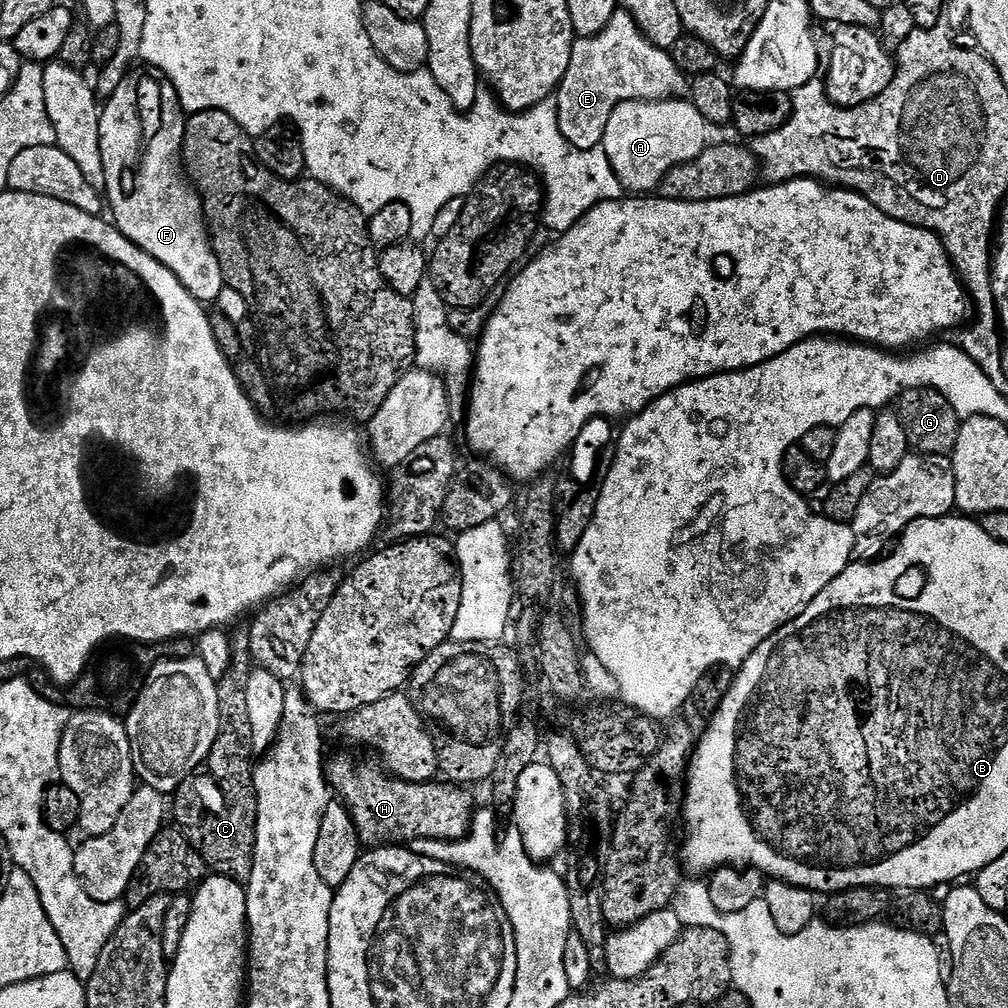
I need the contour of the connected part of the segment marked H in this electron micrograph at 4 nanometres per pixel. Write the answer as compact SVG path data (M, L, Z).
M340 756L336 761L329 763L326 775L331 787L342 801L345 808L352 815L356 833L360 836L361 845L369 849L385 846L404 846L414 840L463 840L472 826L474 807L472 800L467 796L463 787L451 782L429 782L415 784L406 782L389 774L383 767L375 768L372 764L359 764L348 756Z

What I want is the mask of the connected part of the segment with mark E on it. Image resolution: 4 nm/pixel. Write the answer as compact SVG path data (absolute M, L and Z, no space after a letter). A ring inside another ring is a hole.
M618 10L597 36L579 37L573 43L570 66L554 96L558 110L558 126L566 142L578 150L585 152L601 147L606 134L606 122L610 122L610 114L614 114L619 104L627 100L666 100L683 93L680 91L683 90L684 83L686 77L672 61L671 51L651 44L644 38L644 31L636 24L635 18L628 12Z

